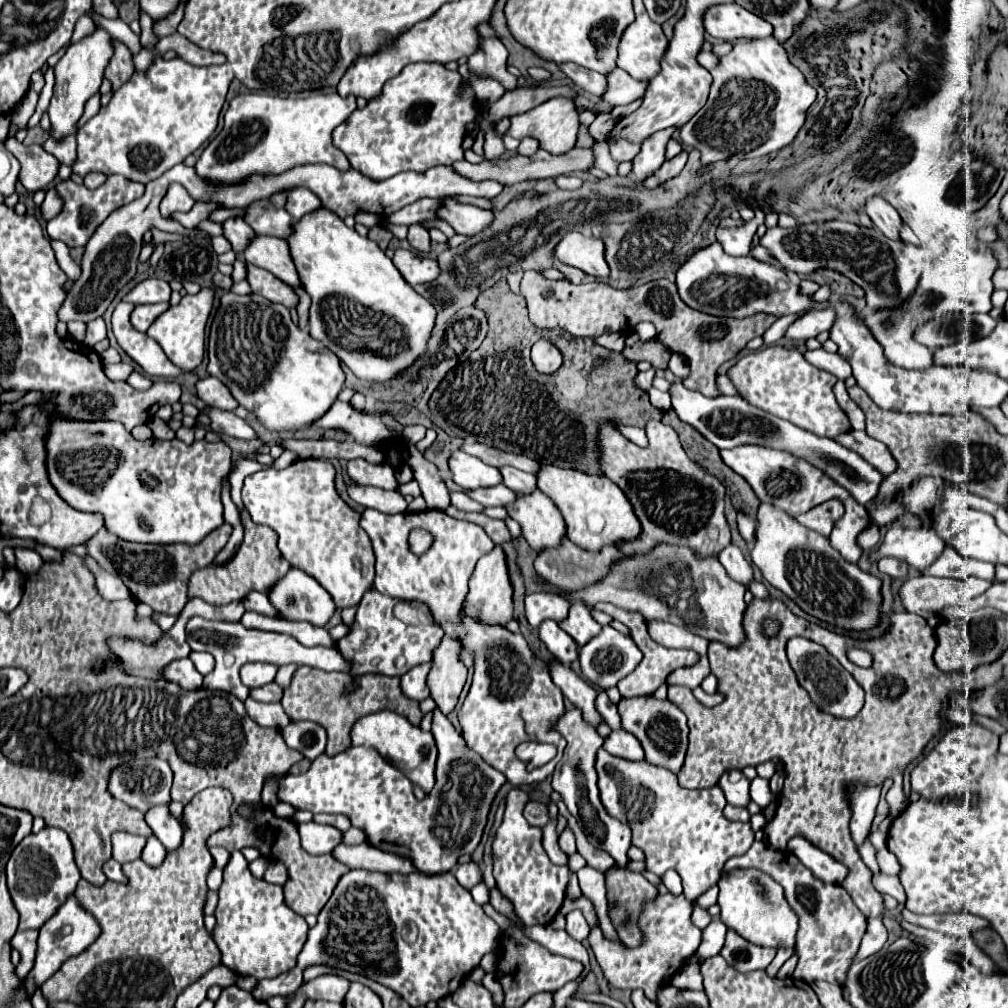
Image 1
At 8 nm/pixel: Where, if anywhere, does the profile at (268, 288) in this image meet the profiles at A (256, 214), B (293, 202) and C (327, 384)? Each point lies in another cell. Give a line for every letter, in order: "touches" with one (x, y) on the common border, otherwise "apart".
A: apart
B: apart
C: touches (270, 300)

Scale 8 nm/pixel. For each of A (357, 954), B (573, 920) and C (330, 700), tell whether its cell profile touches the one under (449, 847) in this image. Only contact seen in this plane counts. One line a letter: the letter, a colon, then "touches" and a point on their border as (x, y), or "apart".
A: touches (432, 873)
B: apart
C: touches (338, 753)

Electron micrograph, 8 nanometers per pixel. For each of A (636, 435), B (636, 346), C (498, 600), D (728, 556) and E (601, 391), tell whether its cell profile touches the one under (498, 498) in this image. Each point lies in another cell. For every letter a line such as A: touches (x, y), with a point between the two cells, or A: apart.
A: apart
B: apart
C: apart
D: apart
E: apart

